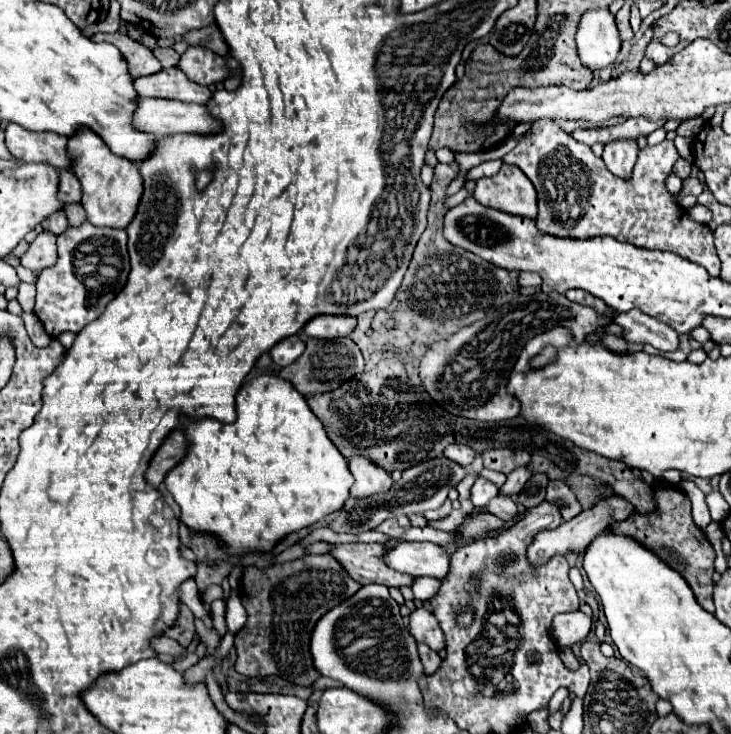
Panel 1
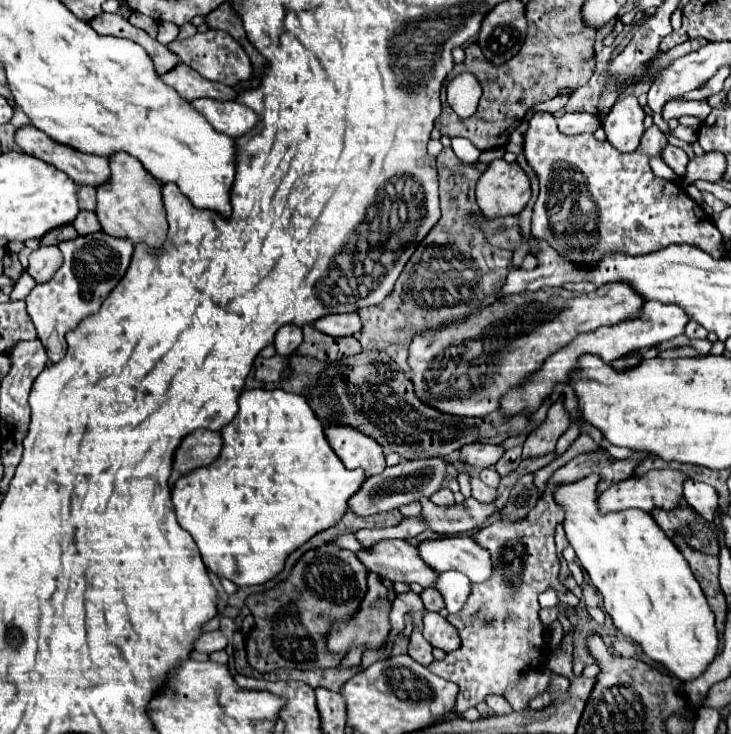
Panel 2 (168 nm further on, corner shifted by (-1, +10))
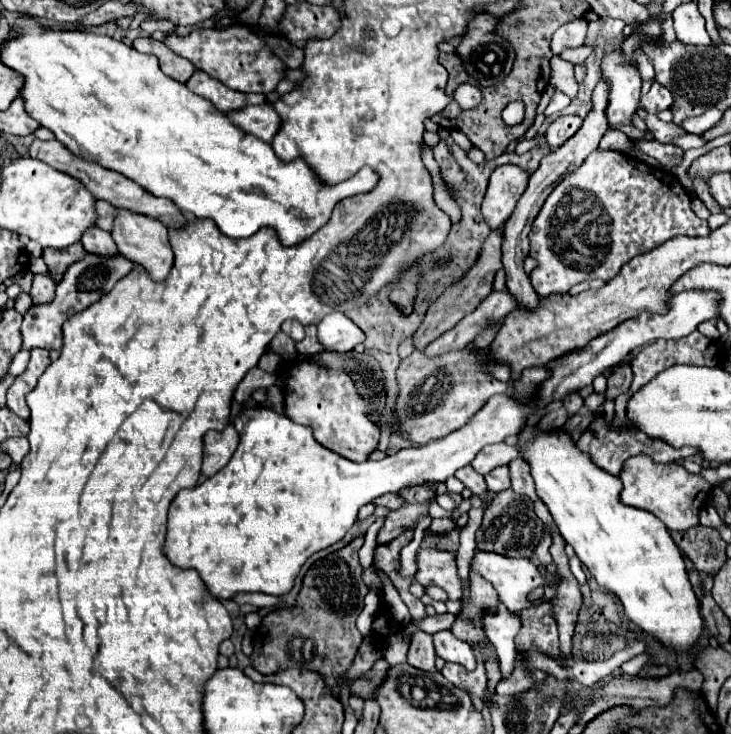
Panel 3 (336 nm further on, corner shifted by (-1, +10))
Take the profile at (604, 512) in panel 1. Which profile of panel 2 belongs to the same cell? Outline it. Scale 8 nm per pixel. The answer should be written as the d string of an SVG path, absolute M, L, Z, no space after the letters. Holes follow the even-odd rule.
M653 469L645 473L643 477L629 477L621 483L613 483L607 491L603 491L597 499L599 511L601 513L611 513L611 511L625 511L625 509L641 509L641 511L651 511L655 507L661 509L673 509L679 505L679 499L683 495L683 481L687 479L685 473L671 471L671 469Z

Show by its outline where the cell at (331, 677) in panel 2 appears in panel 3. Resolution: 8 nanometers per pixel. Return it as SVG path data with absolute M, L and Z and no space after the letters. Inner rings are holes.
M379 659L361 679L357 679L353 685L351 685L351 693L363 697L363 699L373 699L379 685L385 681L387 677L387 671L389 671L389 663L385 659Z

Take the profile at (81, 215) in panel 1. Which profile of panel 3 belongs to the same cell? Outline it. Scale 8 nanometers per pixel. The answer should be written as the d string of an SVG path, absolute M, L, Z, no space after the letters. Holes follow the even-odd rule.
M99 227L91 229L91 233L85 233L81 243L83 243L87 253L97 253L97 255L103 255L103 257L113 257L113 255L119 253L113 237Z

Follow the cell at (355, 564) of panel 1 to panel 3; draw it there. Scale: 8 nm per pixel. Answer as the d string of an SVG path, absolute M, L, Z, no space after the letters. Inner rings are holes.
M419 549L417 557L419 569L415 573L415 581L423 587L439 585L447 591L449 599L461 599L463 597L463 581L457 573L455 565L455 553L437 551L437 549Z

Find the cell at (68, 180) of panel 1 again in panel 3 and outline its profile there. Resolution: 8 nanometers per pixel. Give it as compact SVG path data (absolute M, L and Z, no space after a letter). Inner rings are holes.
M97 201L97 213L99 213L99 227L103 231L109 231L113 229L113 221L115 221L115 215L117 215L117 209L107 203L107 201Z

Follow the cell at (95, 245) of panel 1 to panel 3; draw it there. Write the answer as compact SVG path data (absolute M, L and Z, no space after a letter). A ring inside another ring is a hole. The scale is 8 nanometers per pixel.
M87 253L81 261L77 261L75 265L71 265L71 269L67 269L63 281L57 285L57 295L55 299L51 301L51 305L39 305L39 307L31 307L29 313L25 315L23 319L23 325L21 325L21 339L23 339L23 347L21 351L15 355L15 361L13 361L13 367L19 367L23 369L23 357L29 355L31 349L35 347L41 347L41 349L55 349L55 351L61 351L61 345L63 345L63 335L61 335L61 325L75 313L87 309L91 303L99 301L103 293L111 291L113 285L125 277L131 269L131 261L125 261L123 255L119 257L99 257L99 255L91 255Z

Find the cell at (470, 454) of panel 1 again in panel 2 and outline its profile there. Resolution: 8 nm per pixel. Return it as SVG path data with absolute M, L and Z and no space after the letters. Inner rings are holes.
M469 443L459 449L459 461L467 463L477 471L485 467L493 467L501 455L503 449L499 445L489 445L489 443Z

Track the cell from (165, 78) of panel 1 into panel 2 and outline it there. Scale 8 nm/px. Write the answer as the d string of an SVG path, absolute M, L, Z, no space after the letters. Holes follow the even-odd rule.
M177 63L171 71L163 73L161 79L165 85L173 87L187 101L193 101L199 97L209 97L209 99L217 99L217 101L233 101L237 95L237 91L233 87L203 79L203 77L199 77L199 73L195 73L191 67L187 67L183 63Z

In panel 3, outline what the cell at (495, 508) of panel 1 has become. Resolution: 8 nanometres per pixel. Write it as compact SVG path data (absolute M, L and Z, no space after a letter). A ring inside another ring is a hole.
M471 465L459 469L459 473L455 473L455 477L473 493L473 495L479 495L483 497L487 493L487 487L485 487L485 479L483 475L479 475Z

